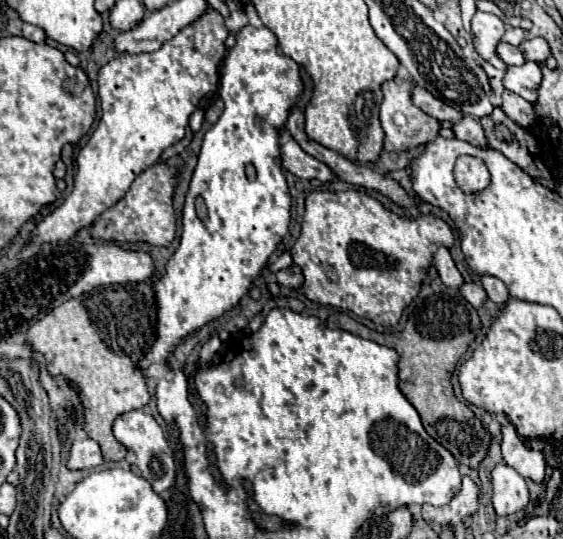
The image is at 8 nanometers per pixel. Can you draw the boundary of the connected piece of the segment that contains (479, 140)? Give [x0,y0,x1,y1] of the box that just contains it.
[452,115,488,147]

